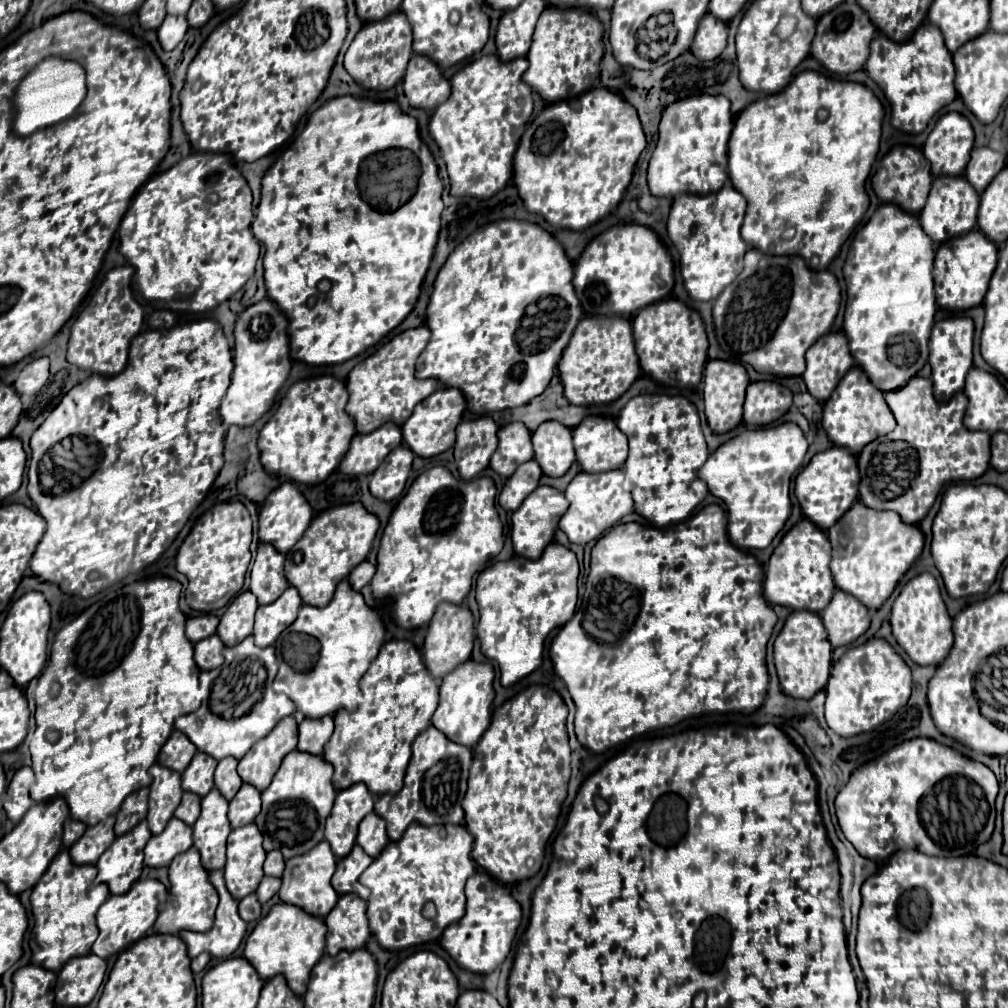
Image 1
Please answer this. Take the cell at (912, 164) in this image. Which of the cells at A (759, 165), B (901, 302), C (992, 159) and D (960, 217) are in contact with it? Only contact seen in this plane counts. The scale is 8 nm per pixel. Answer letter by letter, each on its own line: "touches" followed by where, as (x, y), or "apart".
A: touches (873, 169)
B: touches (900, 208)
C: apart
D: touches (927, 196)

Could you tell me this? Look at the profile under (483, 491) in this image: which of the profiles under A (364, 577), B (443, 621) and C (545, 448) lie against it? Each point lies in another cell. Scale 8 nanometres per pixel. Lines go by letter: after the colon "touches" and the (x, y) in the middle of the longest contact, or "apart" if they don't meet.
A: touches (373, 574)
B: touches (438, 605)
C: apart

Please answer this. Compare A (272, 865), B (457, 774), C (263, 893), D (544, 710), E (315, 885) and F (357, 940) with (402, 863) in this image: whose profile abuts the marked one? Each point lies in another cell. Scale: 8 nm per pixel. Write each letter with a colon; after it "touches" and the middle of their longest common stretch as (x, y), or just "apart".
A: apart
B: touches (426, 826)
C: apart
D: touches (472, 845)
E: apart
F: touches (367, 919)

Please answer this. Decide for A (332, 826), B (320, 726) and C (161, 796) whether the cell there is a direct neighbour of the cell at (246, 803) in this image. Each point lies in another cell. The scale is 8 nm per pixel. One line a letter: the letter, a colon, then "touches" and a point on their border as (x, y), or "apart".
A: apart
B: apart
C: apart

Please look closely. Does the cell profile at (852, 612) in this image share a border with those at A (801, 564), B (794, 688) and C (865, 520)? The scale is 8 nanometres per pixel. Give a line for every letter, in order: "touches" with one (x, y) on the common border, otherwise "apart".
A: touches (829, 602)
B: touches (826, 631)
C: touches (855, 597)

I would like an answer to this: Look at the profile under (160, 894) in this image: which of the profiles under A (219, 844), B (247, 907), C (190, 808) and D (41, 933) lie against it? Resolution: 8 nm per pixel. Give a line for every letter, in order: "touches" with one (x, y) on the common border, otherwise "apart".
A: apart
B: apart
C: apart
D: touches (96, 923)

